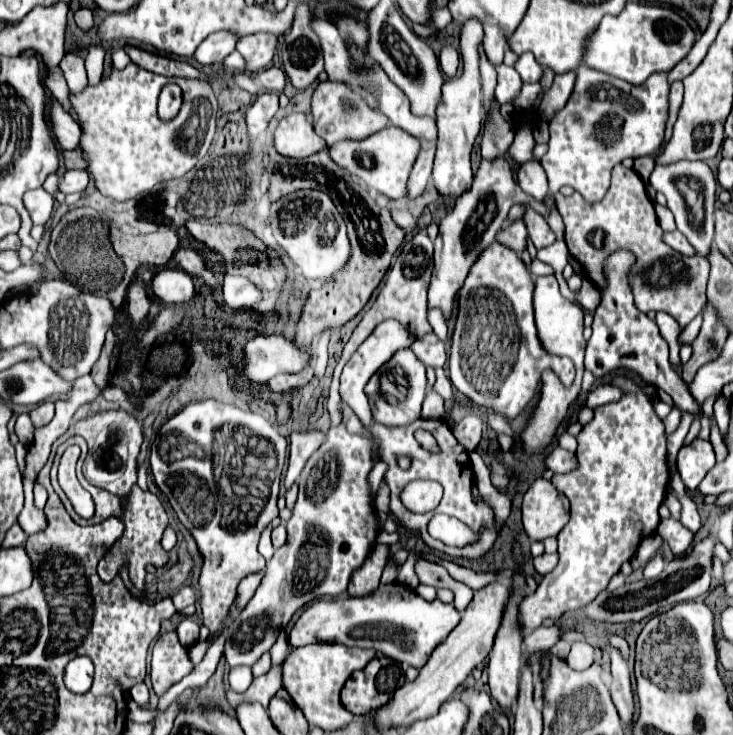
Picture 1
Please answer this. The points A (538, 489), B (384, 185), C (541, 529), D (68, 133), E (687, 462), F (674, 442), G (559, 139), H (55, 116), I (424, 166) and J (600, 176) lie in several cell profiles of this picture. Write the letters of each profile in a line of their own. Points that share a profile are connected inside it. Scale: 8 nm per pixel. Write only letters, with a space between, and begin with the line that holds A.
A C
B
D H
E
F
G J
I

